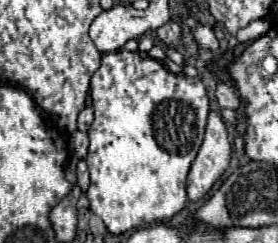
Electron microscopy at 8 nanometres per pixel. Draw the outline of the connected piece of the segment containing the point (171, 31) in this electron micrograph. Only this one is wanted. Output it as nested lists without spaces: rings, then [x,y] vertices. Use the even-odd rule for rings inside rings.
[[[168,21],[166,25],[156,29],[156,37],[166,45],[166,47],[178,47],[184,43],[182,39],[182,27],[174,21]]]

